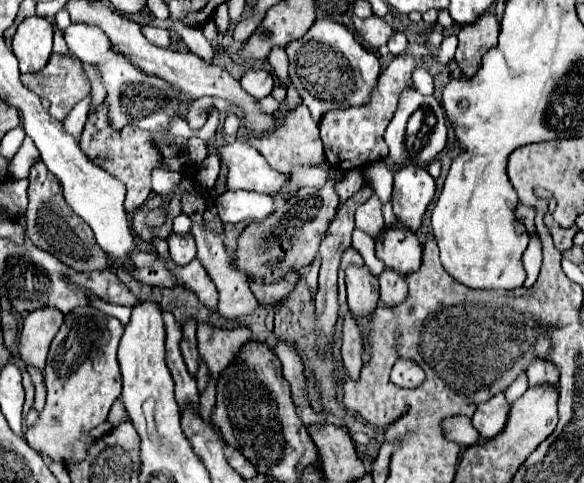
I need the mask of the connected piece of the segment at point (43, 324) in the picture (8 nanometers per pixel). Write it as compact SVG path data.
M41 307L31 311L23 319L23 329L19 337L19 355L27 365L35 365L43 371L49 345L57 335L63 317L65 315L55 307Z

